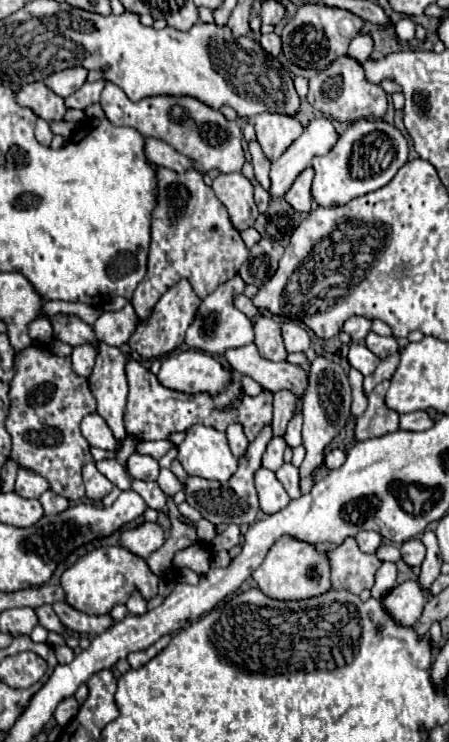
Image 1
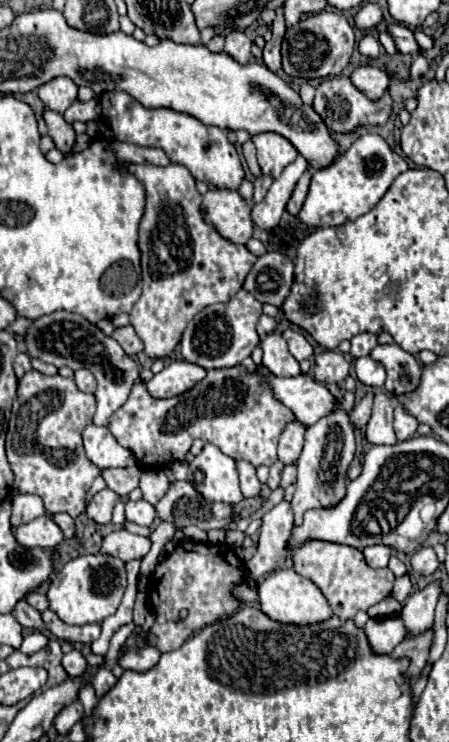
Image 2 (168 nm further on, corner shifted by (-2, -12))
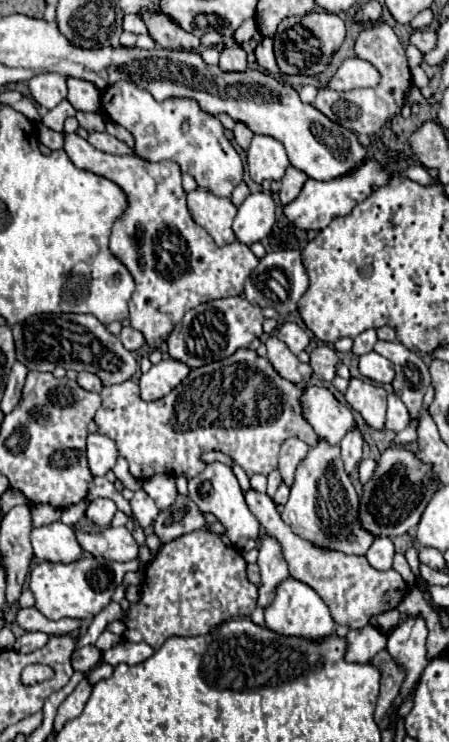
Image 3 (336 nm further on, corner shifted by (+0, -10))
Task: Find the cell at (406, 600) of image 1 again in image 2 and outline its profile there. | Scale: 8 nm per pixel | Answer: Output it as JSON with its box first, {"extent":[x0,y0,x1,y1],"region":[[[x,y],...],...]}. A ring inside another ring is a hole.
{"extent":[363,616,407,654],"region":[[[401,616],[369,618],[363,628],[365,634],[369,636],[369,646],[377,654],[389,654],[407,636]]]}

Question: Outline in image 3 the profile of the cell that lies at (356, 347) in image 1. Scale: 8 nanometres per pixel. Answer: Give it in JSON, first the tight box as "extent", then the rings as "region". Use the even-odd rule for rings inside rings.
{"extent":[359,352,395,384],"region":[[[367,352],[359,358],[359,372],[377,384],[387,384],[395,376],[391,362],[377,352]]]}

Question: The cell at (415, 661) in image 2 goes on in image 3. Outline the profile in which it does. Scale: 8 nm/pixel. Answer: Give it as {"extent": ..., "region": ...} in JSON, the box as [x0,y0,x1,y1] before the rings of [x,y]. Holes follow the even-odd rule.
{"extent":[371,650,405,726],"region":[[[381,650],[371,660],[371,664],[379,666],[379,670],[383,670],[381,694],[379,694],[379,702],[377,702],[377,710],[375,710],[375,720],[379,722],[379,726],[385,726],[387,710],[391,708],[393,700],[399,696],[399,690],[405,682],[405,668],[399,662],[395,662],[387,650]]]}

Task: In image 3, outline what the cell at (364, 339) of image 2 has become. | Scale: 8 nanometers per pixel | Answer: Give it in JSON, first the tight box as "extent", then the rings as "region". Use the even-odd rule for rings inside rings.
{"extent":[351,330,377,356],"region":[[[365,330],[365,332],[361,332],[361,334],[353,340],[353,348],[351,348],[351,352],[357,354],[357,356],[367,354],[367,352],[373,350],[375,342],[377,342],[377,334],[375,334],[375,330]]]}

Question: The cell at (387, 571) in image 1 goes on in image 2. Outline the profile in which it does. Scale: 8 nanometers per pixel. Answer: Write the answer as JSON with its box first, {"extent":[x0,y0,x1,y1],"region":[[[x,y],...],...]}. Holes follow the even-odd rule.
{"extent":[367,596,401,618],"region":[[[387,596],[383,602],[379,602],[379,604],[375,604],[373,608],[369,608],[367,610],[367,614],[373,618],[373,616],[395,616],[395,614],[399,614],[401,612],[401,604],[393,598],[393,596]]]}

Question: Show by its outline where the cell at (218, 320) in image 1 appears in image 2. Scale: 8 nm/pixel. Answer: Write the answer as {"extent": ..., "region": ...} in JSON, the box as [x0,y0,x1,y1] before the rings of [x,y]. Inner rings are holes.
{"extent":[179,288,263,370],"region":[[[243,288],[229,302],[211,304],[207,308],[203,308],[187,324],[187,328],[181,336],[181,342],[179,342],[181,356],[187,362],[197,364],[205,370],[241,364],[253,352],[253,348],[259,344],[259,336],[257,336],[255,326],[257,326],[257,320],[261,316],[261,308],[263,306]]]}

